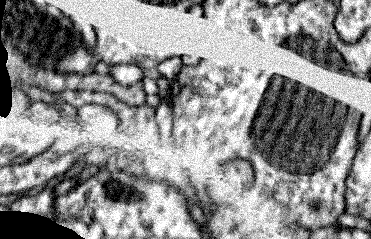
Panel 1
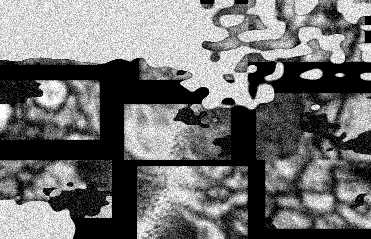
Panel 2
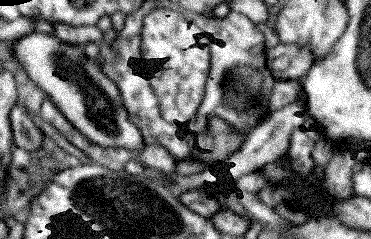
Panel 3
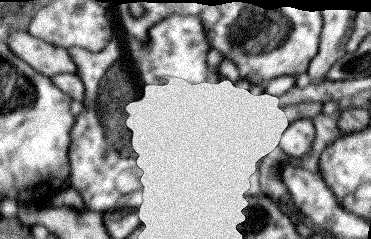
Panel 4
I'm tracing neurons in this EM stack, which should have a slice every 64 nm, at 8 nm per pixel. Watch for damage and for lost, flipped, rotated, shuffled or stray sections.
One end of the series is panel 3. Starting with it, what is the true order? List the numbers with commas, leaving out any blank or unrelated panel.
3, 2, 4, 1

